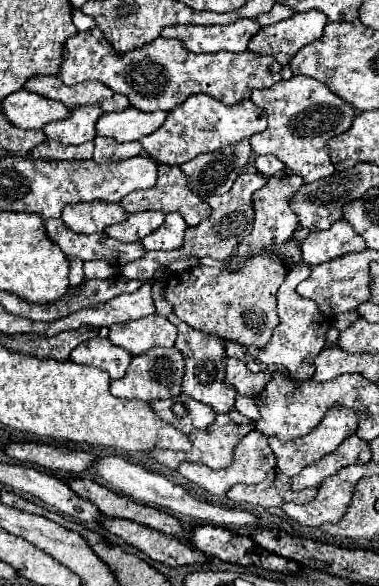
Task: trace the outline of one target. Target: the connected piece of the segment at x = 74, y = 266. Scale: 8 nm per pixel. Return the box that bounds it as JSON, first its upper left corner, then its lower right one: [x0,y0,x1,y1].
[69,258,84,287]

